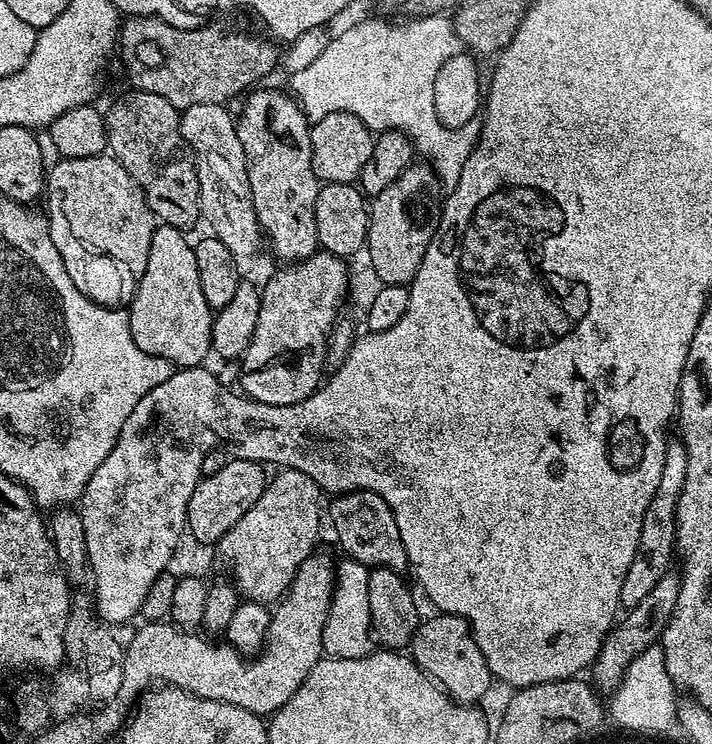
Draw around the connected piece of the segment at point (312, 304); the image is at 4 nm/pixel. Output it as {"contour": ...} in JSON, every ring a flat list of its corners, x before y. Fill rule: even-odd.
{"contour":[[318,250,310,258,281,267,284,268,281,272,274,273,262,284,258,326,250,346,243,354,244,373,238,385,239,391,248,399,274,406,300,404,311,392,321,387,328,339,340,316,338,314,344,304,344,295,348,292,348,268,344,264,347,263,341,257]]}

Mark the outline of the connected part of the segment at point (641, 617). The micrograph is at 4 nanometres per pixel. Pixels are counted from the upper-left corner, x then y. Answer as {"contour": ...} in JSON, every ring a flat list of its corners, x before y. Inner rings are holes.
{"contour":[[669,570,666,575,663,575,658,580,657,585,642,598,641,602,629,609,624,614,626,616,624,617,623,615,613,625,613,628,607,634,607,638,603,640,599,654,596,656,595,662,590,669,590,676,593,676,591,676,591,679,599,691,615,691,634,657,655,645,677,606,678,594,680,592,681,582,679,573]]}

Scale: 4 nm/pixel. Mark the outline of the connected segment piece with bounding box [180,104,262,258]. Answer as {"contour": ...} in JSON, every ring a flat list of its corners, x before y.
{"contour":[[199,104,180,112,182,138,192,149,198,170,200,215,208,223,211,235,219,238,233,256,252,256,262,245,260,223,252,205,248,170,244,166,244,151,238,138,236,120,222,104]]}

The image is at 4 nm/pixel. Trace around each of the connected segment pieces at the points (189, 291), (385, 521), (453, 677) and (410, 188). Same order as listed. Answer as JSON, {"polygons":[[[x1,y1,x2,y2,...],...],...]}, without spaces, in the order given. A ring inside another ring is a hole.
{"polygons":[[[163,222,157,223,154,238,150,238,150,258,146,258,146,270,136,293,132,295,126,311,130,322,130,334,146,354,166,358,176,368,194,368,205,363,212,352,212,317,213,309,209,308,202,294,202,282,198,282,198,262,193,241,187,240,181,229]],[[346,492,335,497,332,505,327,505,326,516,332,519,332,528,336,531,336,540,340,543,343,555,349,560,356,560,368,569,393,568,403,573,409,567,406,558,406,546,402,546,402,538,398,530,398,522,394,522,394,514,390,506,378,494,373,492]],[[442,612,432,614,429,620,428,617,421,619,420,623,416,625,416,632,412,635,410,655,413,662,416,663,431,680,439,684,451,700,455,700,458,704,465,706,479,705,481,703,479,700,491,690,492,684,494,685,494,677,488,665,488,660,482,654,482,650,478,646,478,642,472,633,472,628,460,616]],[[424,162,411,163,386,190,371,197,366,257,381,285,411,285,418,274,418,266,422,266,422,258,426,258,426,246,436,233,441,207,442,185,436,179,436,173]]]}

